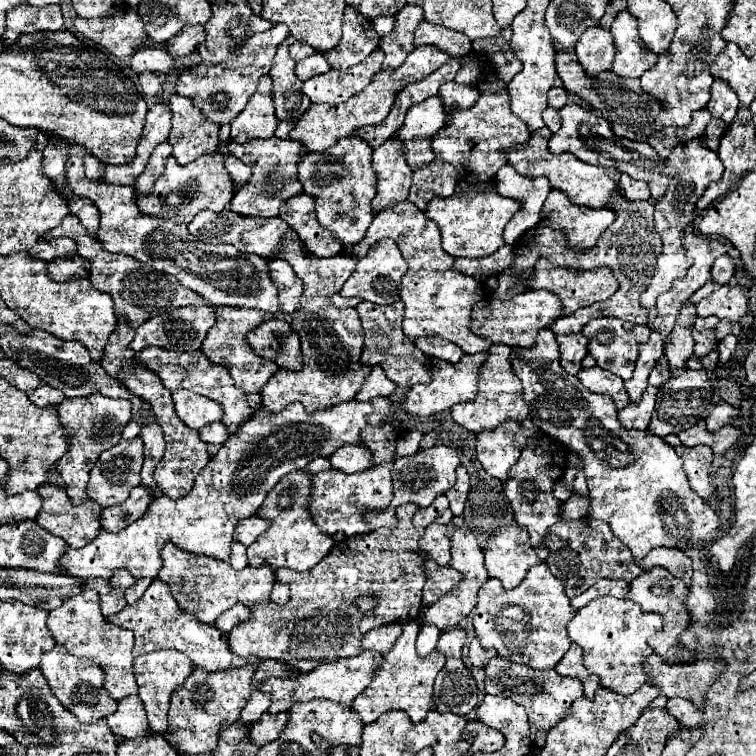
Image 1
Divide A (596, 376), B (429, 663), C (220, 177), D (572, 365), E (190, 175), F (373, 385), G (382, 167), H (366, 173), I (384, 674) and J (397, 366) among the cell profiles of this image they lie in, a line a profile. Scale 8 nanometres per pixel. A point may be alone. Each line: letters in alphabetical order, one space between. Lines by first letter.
A
B I
C E
D
F
G
H
J

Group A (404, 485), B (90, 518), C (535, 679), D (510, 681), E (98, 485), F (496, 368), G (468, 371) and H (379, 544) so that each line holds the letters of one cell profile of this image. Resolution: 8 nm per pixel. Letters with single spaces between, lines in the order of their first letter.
A
B
C D
E
F
G
H

